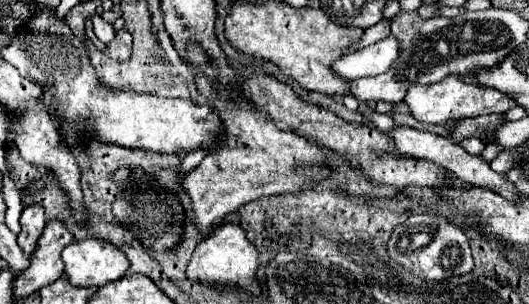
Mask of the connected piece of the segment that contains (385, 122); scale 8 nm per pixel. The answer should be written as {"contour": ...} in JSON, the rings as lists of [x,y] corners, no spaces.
{"contour":[[[361,103],[357,109],[363,116],[370,118],[370,122],[367,124],[370,128],[376,128],[382,132],[387,133],[394,126],[392,118],[386,114],[379,114],[370,109],[365,103]]]}

